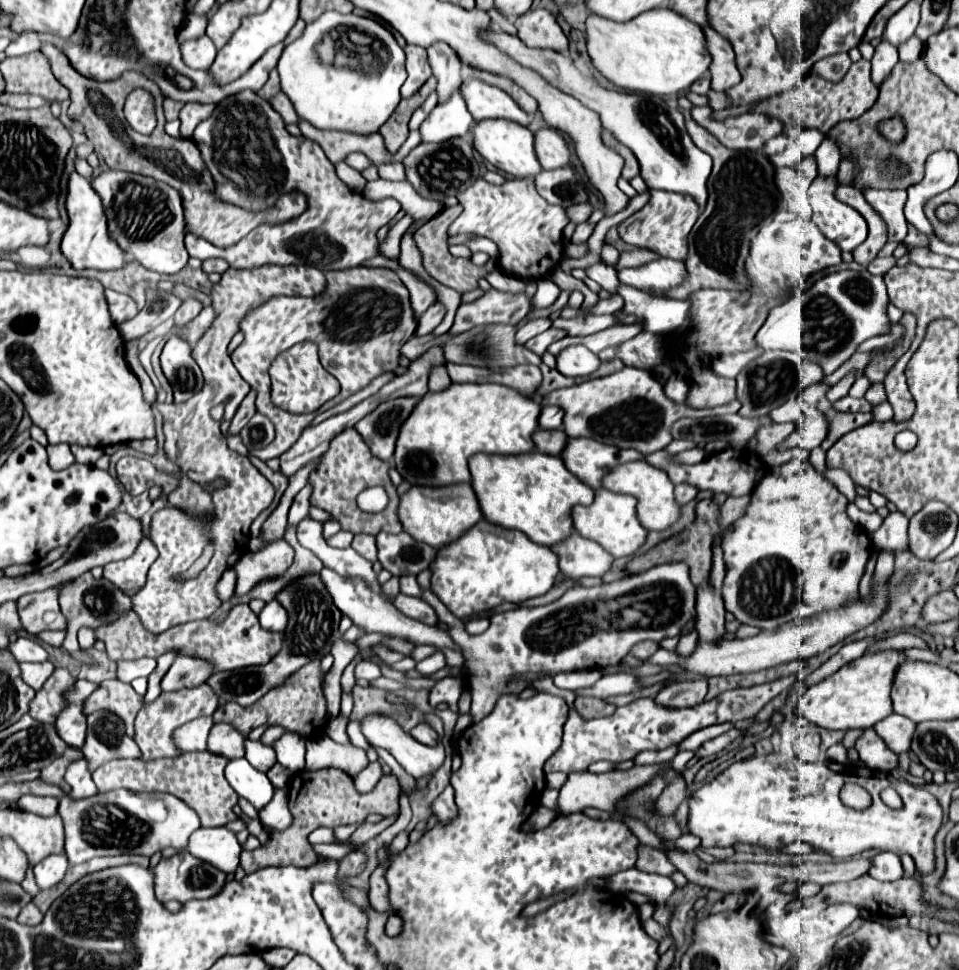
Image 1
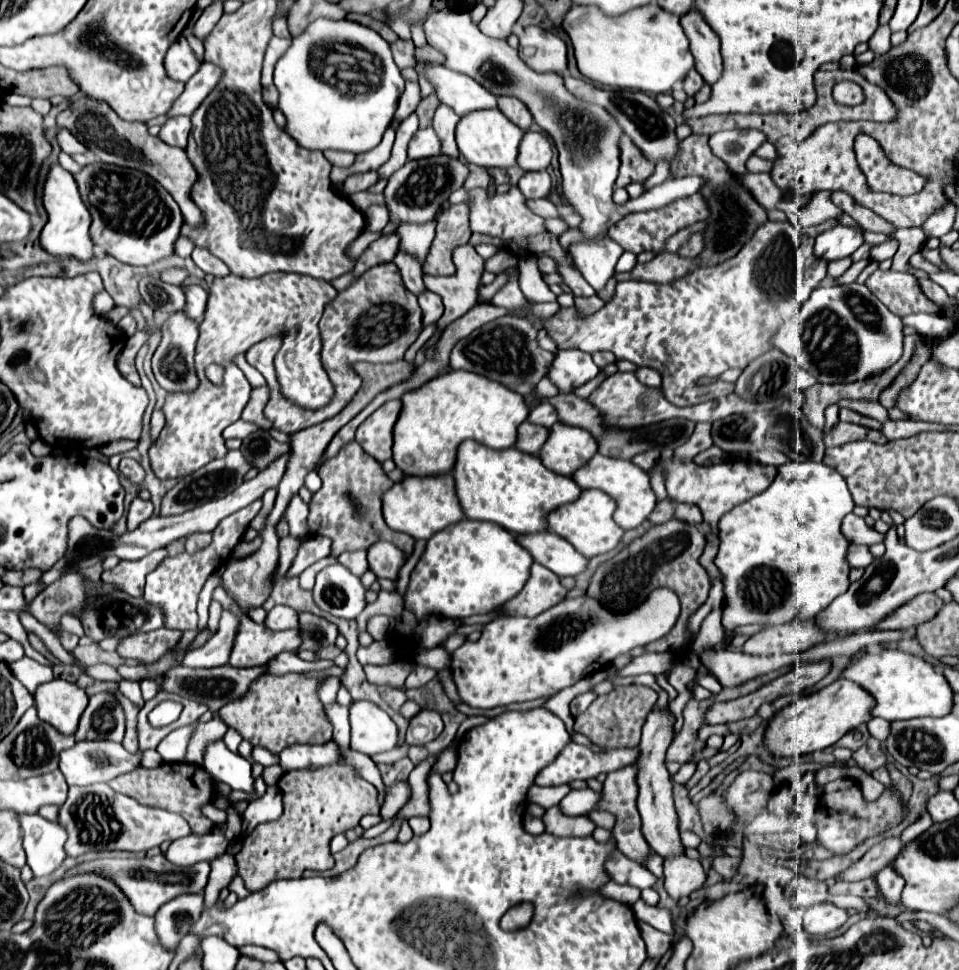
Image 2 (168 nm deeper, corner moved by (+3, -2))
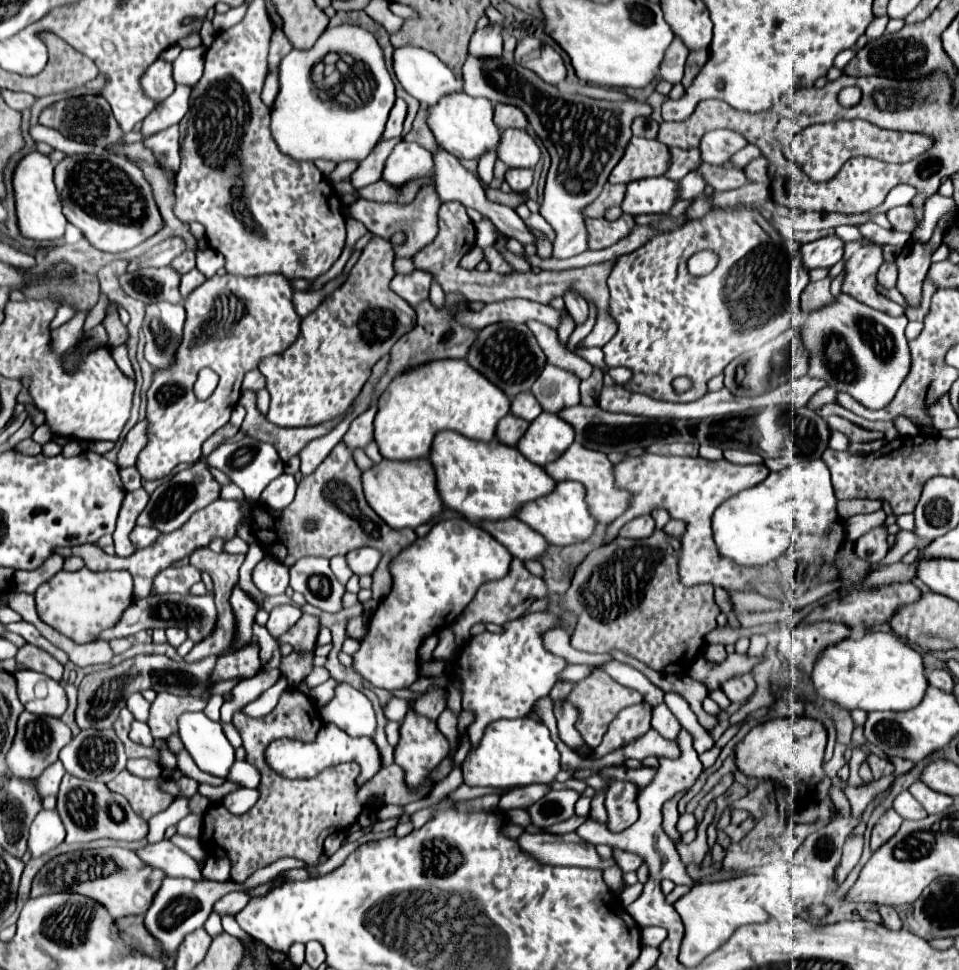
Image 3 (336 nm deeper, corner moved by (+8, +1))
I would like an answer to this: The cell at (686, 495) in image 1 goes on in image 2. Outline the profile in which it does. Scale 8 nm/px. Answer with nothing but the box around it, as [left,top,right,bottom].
[647,498,673,526]

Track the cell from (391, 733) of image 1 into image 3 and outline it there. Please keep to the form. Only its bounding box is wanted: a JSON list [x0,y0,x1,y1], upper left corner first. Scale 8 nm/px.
[322,683,378,737]

